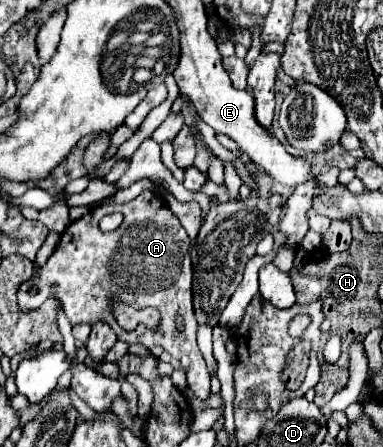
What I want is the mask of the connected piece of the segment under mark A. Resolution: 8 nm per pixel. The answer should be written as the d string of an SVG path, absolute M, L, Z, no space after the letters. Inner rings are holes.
M144 191L128 203L106 203L102 207L90 209L78 221L72 221L62 233L58 249L46 261L38 279L26 281L18 291L20 309L34 309L42 305L48 297L58 297L66 307L66 317L72 325L76 323L98 323L104 321L114 329L120 341L128 345L144 345L152 349L156 345L164 347L174 359L182 363L188 377L188 387L200 401L210 395L210 375L206 363L196 345L198 325L192 311L192 263L190 263L190 239L180 225L178 217L168 209L164 197L158 191ZM108 213L122 213L122 225L112 233L102 233L98 229L100 217ZM106 293L116 293L124 303L134 309L156 307L162 315L162 325L158 333L152 333L146 325L138 325L136 331L124 331L110 313L106 303ZM180 313L184 317L184 331L178 333L174 317Z

